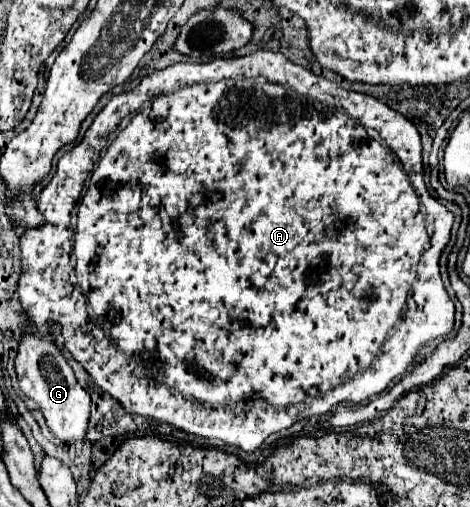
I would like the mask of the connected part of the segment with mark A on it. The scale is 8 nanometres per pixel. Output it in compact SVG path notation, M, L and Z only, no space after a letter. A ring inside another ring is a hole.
M262 50L262 52L254 52L252 56L244 56L244 58L234 56L234 58L214 58L214 60L208 60L208 62L178 62L178 64L172 64L172 66L168 66L168 68L164 68L164 70L156 70L156 72L148 74L146 78L140 80L140 84L138 84L134 90L128 90L128 92L122 92L122 94L116 94L116 96L110 98L110 102L98 112L98 116L94 118L92 126L86 130L82 142L76 144L72 150L68 150L68 152L58 160L56 174L54 174L54 178L44 186L44 190L40 192L40 198L38 198L36 204L38 204L38 212L42 212L46 224L42 224L42 226L38 226L38 228L26 228L26 230L22 232L22 236L20 236L22 274L20 274L20 280L18 280L18 294L20 294L22 308L24 308L26 316L28 316L28 320L34 324L34 328L42 330L44 326L58 324L58 326L60 326L60 332L62 332L62 338L64 338L64 348L72 354L72 358L74 358L76 362L80 362L80 364L84 366L84 370L92 376L94 384L96 384L98 388L102 388L104 392L108 392L112 398L116 398L116 400L120 402L120 406L122 406L128 414L148 416L148 418L154 418L154 420L158 420L158 422L166 422L166 424L170 424L170 426L174 426L174 428L178 428L178 430L184 430L184 432L188 432L188 434L196 434L196 436L200 436L200 438L216 438L216 440L222 440L222 442L226 442L226 444L234 444L234 446L242 448L242 450L248 452L248 454L256 452L270 434L285 430L296 422L302 420L307 421L308 418L312 418L312 416L322 416L332 412L332 408L336 408L338 404L346 404L346 402L358 404L358 402L362 402L362 400L368 400L368 398L372 398L372 396L382 394L382 392L390 386L390 382L394 382L398 376L404 376L404 374L406 374L406 370L414 364L416 356L420 354L420 350L422 350L428 342L432 342L432 340L436 340L436 338L442 338L442 336L446 336L446 334L450 334L450 332L454 330L454 302L452 302L450 296L446 294L444 284L442 284L442 278L440 278L440 254L442 254L442 250L446 248L446 244L450 242L450 230L452 230L452 224L454 224L454 214L452 214L446 206L442 206L434 196L430 196L428 190L426 190L426 184L424 184L424 166L422 166L422 144L420 144L418 128L416 128L406 116L400 116L396 110L392 110L390 106L386 106L384 102L380 102L380 100L374 98L374 96L360 94L360 92L352 92L352 90L344 90L344 88L340 88L340 86L334 88L334 92L330 92L330 80L326 80L326 78L322 78L322 76L312 76L308 70L304 70L304 68L298 66L298 64L292 64L292 62L286 60L282 54L274 54L274 52ZM342 108L344 108L350 116L362 120L362 124L364 124L366 128L378 130L380 138L382 138L386 144L382 144L382 140L378 140L378 136L370 136L370 132L366 132L366 128L362 128L362 124L358 124L358 120L346 116L346 112L342 112ZM126 116L132 116L132 118L130 118L130 122L118 132L118 128L120 128L120 124L122 124L122 120L124 120ZM86 178L88 178L88 188L86 188L86 194L84 194L84 198L82 198L82 202L80 202L80 208L78 208L78 224L76 224L76 230L72 232L72 222L70 222L72 210L74 210L74 206L76 206L76 202L78 202L78 198L80 198L80 194L82 194L82 186L84 186ZM70 244L74 244L76 268L74 268L74 262L72 262L72 256L70 256ZM142 368L146 368L146 372L150 372L150 376L154 376L154 380L158 380L158 384L154 384ZM230 408L234 408L234 410L254 408L254 410L236 414L236 412L232 412Z

